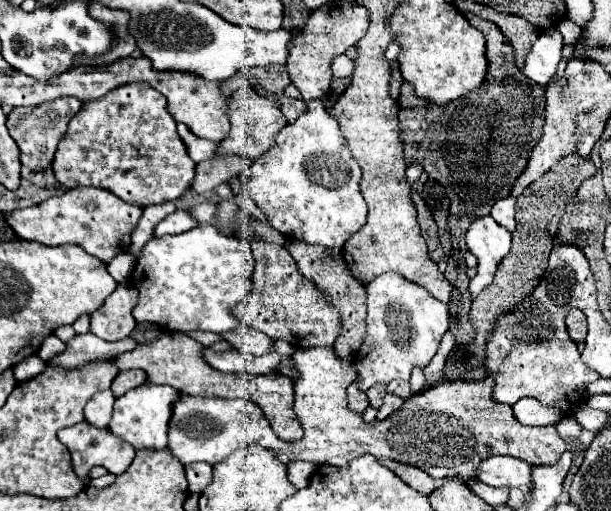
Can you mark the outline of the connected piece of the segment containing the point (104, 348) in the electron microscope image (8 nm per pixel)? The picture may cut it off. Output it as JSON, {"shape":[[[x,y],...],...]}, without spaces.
{"shape":[[[78,334],[76,338],[72,338],[68,342],[68,348],[64,354],[56,356],[54,360],[50,360],[52,366],[64,366],[64,368],[78,368],[88,364],[90,360],[98,358],[106,358],[106,356],[120,356],[122,352],[132,350],[136,344],[126,340],[120,342],[102,342],[98,336],[92,334]]]}

